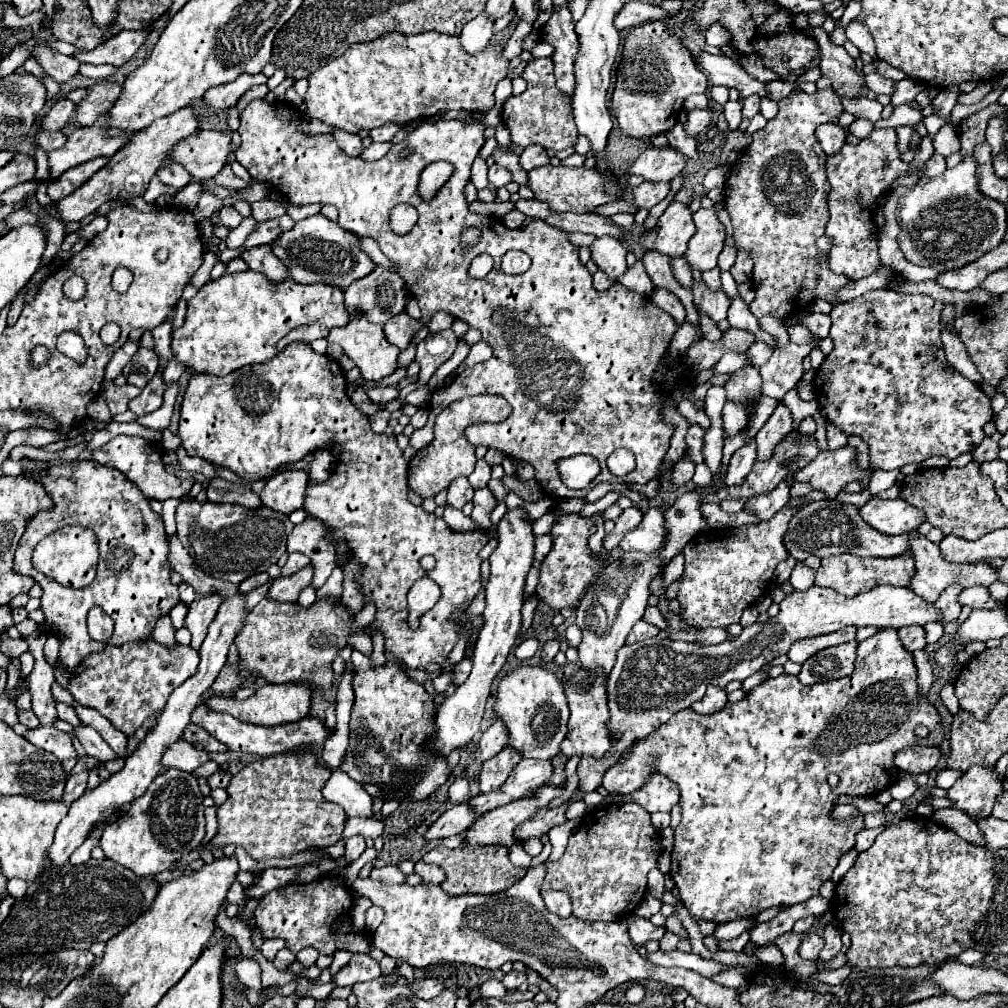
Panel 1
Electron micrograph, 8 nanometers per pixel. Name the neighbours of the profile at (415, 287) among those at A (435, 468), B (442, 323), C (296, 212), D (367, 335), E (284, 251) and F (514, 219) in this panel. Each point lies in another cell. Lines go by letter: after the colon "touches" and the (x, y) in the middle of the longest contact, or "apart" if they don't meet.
A: touches (473, 423)
B: touches (442, 311)
C: touches (304, 204)
D: apart
E: touches (347, 229)
F: touches (508, 227)

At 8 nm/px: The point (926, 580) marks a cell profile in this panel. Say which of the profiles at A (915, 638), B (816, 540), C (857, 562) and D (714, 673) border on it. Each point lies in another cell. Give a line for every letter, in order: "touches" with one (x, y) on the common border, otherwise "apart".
A: apart
B: touches (909, 542)
C: touches (914, 567)
D: touches (920, 595)

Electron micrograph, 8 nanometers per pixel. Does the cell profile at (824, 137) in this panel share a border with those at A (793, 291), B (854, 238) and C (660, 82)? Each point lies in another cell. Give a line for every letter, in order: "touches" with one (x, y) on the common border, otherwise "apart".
A: touches (816, 128)
B: touches (837, 151)
C: apart

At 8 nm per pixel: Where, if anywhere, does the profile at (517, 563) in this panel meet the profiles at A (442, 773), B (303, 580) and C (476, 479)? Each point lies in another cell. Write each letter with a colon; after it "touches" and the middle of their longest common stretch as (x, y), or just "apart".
A: touches (434, 736)
B: apart
C: apart

